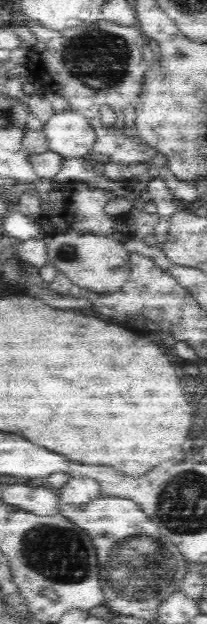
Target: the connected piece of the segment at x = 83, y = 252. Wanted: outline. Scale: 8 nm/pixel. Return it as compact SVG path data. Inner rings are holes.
M60 232L52 234L46 240L46 260L60 274L64 274L74 286L90 290L94 294L114 294L124 288L132 274L132 254L122 242L116 242L108 236L82 234L82 232Z

